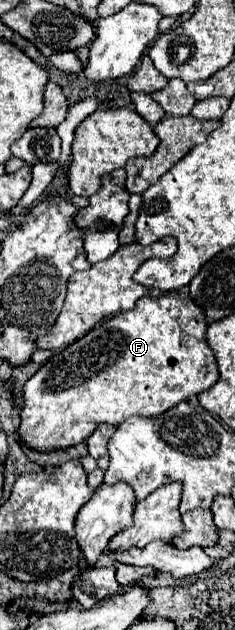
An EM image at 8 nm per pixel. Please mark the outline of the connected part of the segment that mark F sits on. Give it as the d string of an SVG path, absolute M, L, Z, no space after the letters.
M171 292L157 298L145 296L137 300L133 310L121 312L93 328L87 336L55 354L25 382L23 406L19 412L21 426L17 430L21 444L37 452L65 450L85 442L97 424L117 426L131 416L159 416L173 408L177 402L189 400L191 396L211 388L219 378L219 370L213 350L207 346L205 330L205 314L185 294Z

